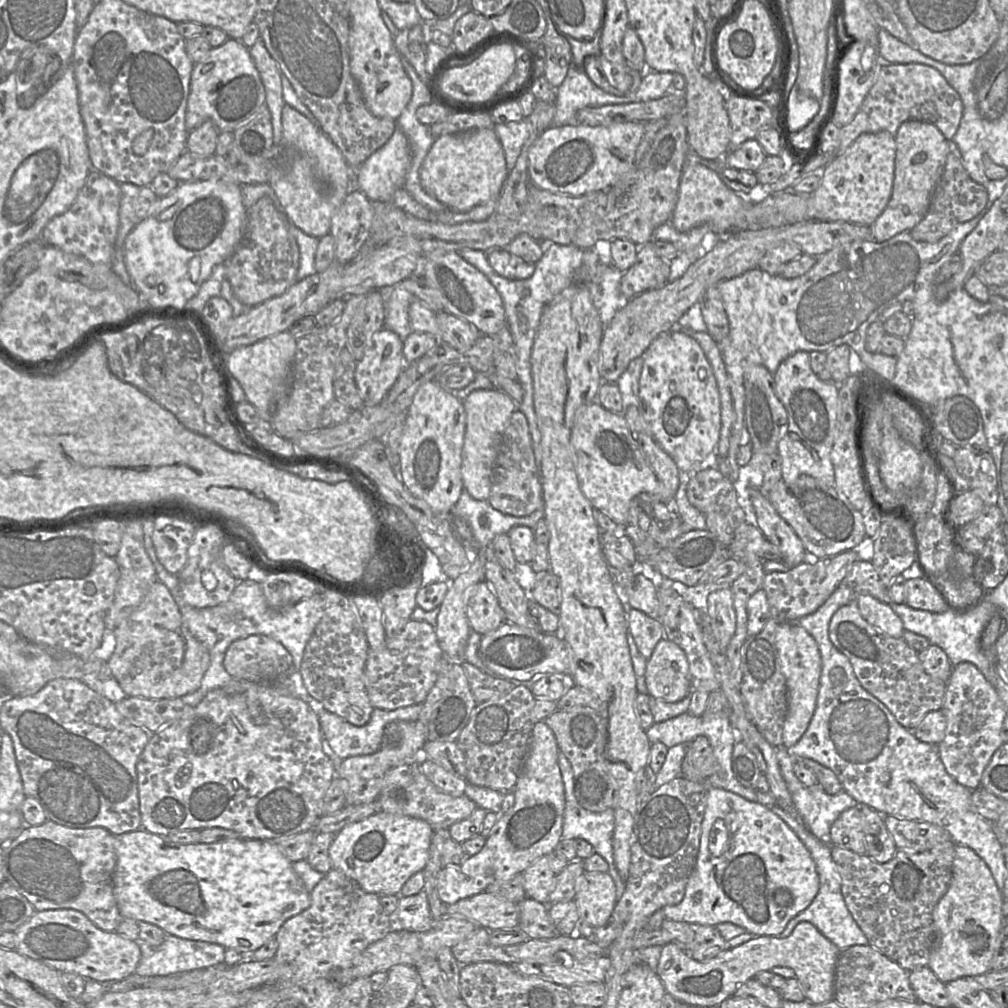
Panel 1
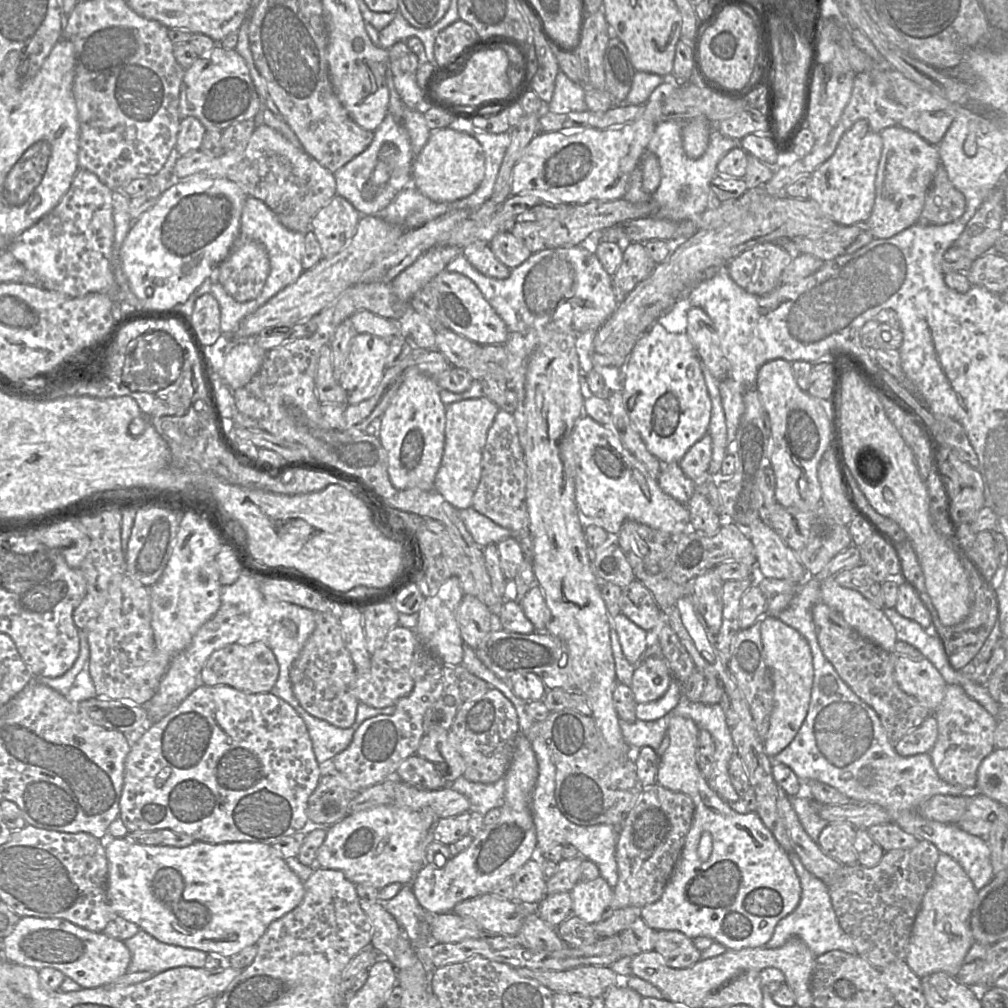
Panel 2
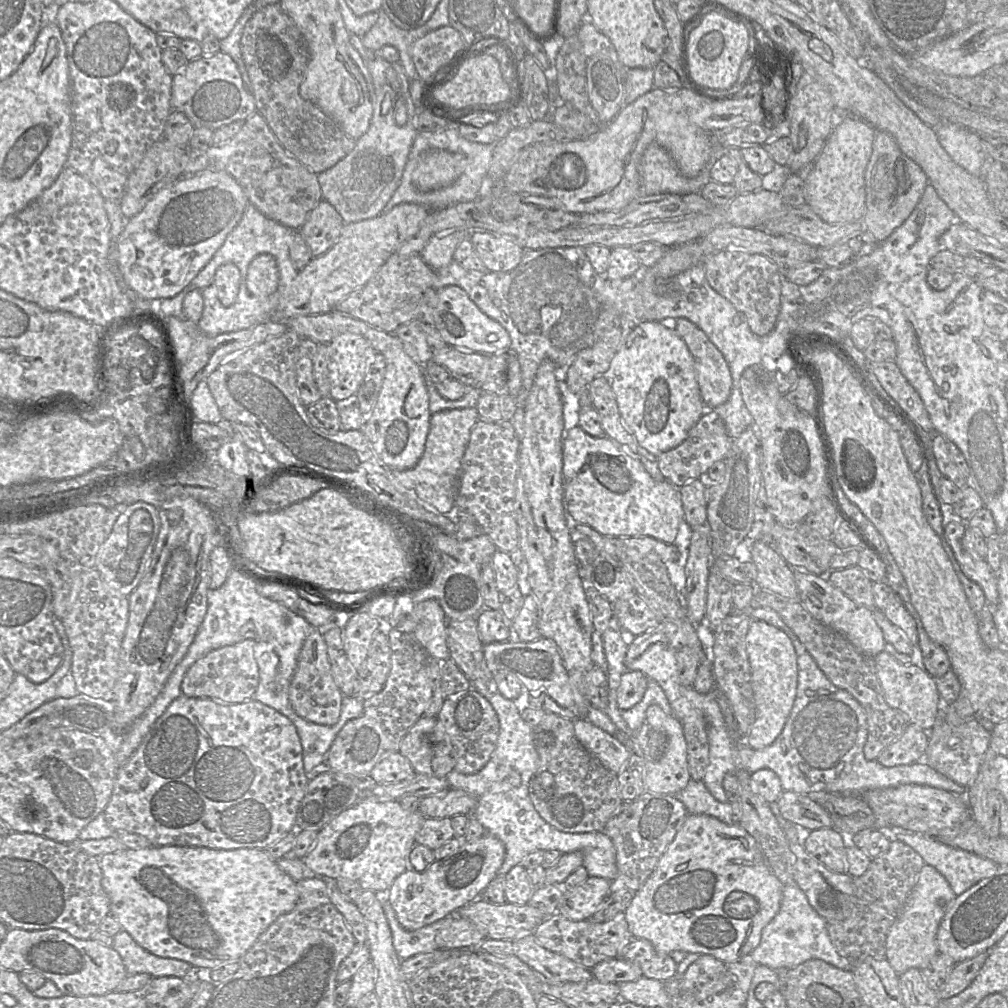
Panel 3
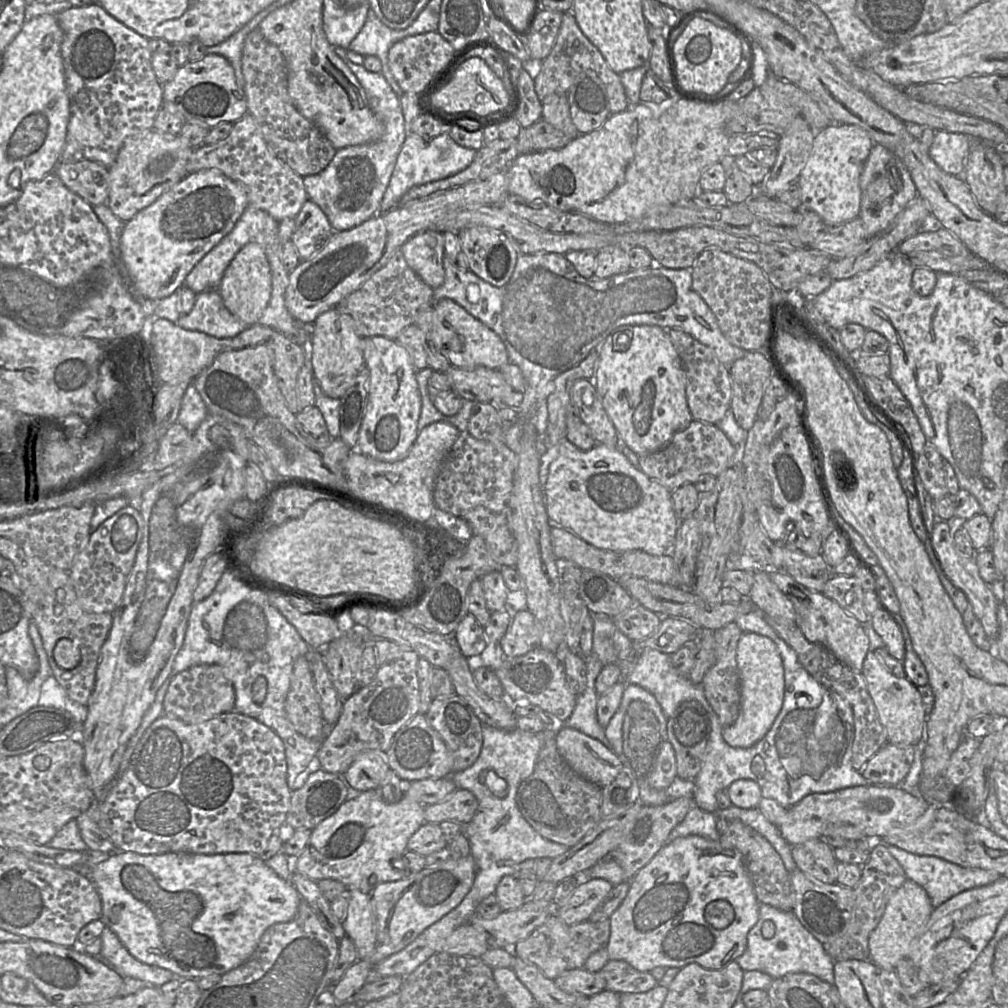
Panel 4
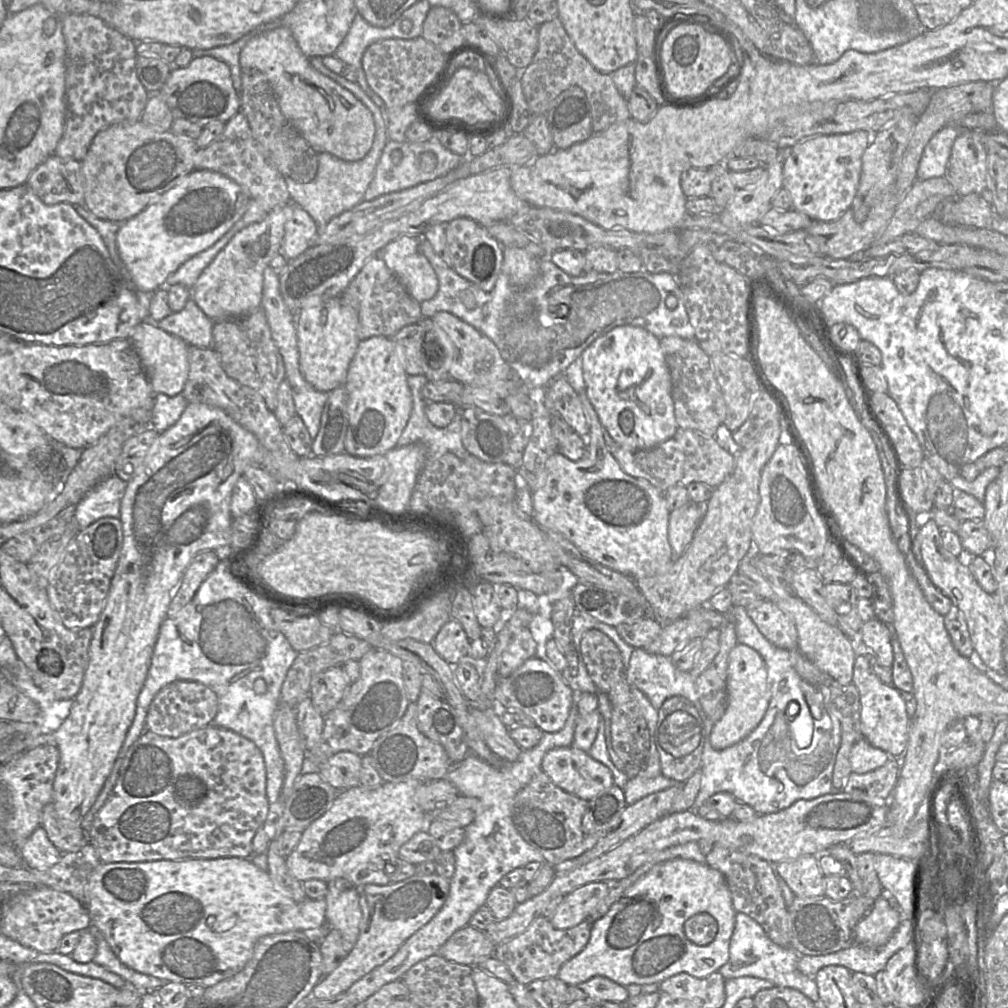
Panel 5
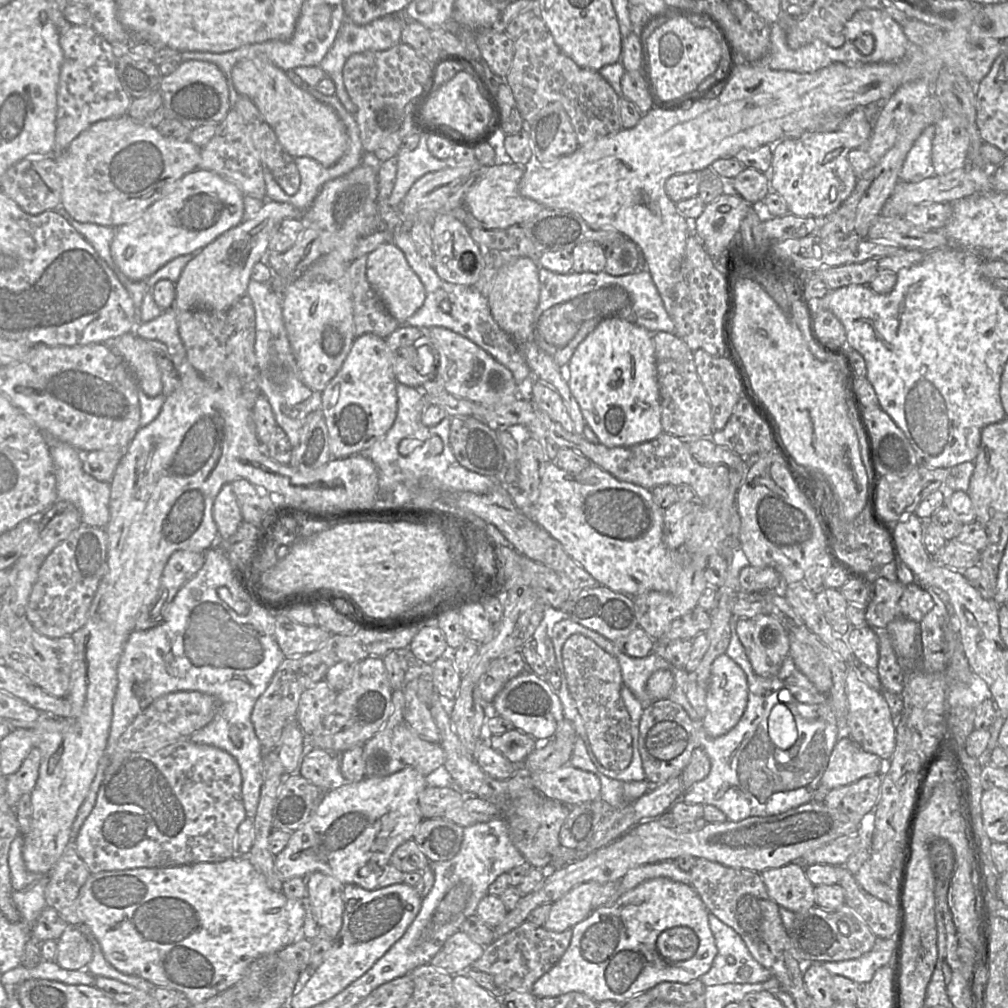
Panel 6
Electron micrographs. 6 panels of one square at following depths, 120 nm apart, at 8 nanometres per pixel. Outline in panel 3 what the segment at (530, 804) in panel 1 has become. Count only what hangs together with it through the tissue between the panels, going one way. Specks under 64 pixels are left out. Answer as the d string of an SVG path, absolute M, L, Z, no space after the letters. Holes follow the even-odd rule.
M485 832L474 842L465 843L456 854L435 861L422 871L407 870L400 874L387 890L387 900L401 926L410 931L417 930L482 897L497 877L504 857L503 842Z

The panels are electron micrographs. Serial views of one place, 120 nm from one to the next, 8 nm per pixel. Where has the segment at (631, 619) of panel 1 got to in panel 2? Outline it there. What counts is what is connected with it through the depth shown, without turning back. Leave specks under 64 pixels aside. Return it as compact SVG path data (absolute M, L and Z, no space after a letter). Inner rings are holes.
M623 614L617 615L613 624L625 658L635 666L641 663L652 634L640 628Z

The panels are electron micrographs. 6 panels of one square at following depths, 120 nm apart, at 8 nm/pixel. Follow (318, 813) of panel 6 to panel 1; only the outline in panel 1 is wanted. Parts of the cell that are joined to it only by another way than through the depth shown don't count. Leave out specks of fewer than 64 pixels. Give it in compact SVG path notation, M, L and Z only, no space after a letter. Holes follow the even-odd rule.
M378 810L335 834L329 847L332 868L343 872L369 893L399 895L405 882L427 864L434 832L423 819Z

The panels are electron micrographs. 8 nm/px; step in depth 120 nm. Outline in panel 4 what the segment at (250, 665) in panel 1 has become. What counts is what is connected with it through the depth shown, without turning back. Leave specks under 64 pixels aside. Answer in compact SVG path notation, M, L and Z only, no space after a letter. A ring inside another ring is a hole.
M200 664L178 673L170 682L163 701L163 714L187 724L207 721L219 714L233 711L234 687L220 666Z

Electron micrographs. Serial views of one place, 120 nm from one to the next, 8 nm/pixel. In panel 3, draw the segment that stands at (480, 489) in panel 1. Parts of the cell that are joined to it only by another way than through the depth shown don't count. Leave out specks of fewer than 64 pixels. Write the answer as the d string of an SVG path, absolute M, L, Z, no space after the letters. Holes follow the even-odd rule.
M448 409L431 416L425 448L418 463L406 470L392 470L393 484L400 492L416 497L447 514L455 507L459 488L461 462L473 426L479 421L477 409Z

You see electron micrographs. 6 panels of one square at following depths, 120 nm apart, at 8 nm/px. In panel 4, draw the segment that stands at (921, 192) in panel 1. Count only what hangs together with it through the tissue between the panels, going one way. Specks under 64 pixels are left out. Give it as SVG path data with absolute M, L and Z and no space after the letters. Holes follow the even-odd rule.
M874 143L864 169L860 175L861 204L859 218L868 237L885 230L894 218L916 197L916 186L904 163L893 152L881 144Z

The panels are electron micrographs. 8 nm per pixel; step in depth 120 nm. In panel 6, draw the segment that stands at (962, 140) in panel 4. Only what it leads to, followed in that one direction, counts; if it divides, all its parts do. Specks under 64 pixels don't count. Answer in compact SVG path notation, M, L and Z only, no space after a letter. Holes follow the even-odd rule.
M931 125L916 139L902 165L900 181L916 182L933 175L931 150L934 133L934 126Z

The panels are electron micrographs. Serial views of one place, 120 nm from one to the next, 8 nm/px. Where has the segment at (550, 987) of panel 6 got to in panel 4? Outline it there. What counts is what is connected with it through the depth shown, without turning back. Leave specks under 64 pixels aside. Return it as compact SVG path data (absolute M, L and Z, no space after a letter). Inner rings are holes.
M698 835L679 837L666 843L629 881L626 897L609 917L607 944L590 955L583 968L598 972L610 960L624 960L642 972L660 966L683 968L689 963L717 970L744 953L747 935L759 919L759 910L760 903L738 850L724 849L718 840Z

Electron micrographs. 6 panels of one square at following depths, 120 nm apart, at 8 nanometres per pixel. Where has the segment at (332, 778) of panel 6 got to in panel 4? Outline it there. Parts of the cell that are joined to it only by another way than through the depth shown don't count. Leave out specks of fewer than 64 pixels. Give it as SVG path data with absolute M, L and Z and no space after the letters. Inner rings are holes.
M363 751L355 757L342 777L352 791L375 790L390 770L385 753Z

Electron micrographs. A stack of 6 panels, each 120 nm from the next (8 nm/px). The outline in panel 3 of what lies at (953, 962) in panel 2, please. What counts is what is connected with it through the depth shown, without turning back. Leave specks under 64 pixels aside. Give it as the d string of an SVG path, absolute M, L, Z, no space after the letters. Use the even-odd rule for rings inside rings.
M925 865L886 939L885 959L899 975L909 969L924 969L937 956L937 932L949 905L957 896L945 877L933 866Z

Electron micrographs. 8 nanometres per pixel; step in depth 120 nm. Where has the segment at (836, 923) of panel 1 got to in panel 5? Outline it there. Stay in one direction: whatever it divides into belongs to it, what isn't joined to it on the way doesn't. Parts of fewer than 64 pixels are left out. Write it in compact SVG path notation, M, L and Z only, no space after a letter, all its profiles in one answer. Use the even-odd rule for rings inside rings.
M736 914L729 955L727 966L731 966L731 971L739 971L741 974L738 975L765 979L771 981L774 986L795 988L818 1002L818 987L814 976L804 975L798 969L798 960L801 956L793 947L786 948L774 943L761 925L746 914Z

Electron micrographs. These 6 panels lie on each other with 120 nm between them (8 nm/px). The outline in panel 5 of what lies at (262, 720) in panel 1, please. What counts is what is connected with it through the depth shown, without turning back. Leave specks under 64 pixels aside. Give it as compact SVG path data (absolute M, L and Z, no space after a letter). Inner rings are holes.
M212 723L176 738L164 737L145 730L129 747L121 764L117 781L103 807L87 832L88 843L97 853L101 863L141 862L150 860L189 858L216 859L225 857L250 858L252 840L265 823L270 804L266 796L267 773L261 750L248 738Z

